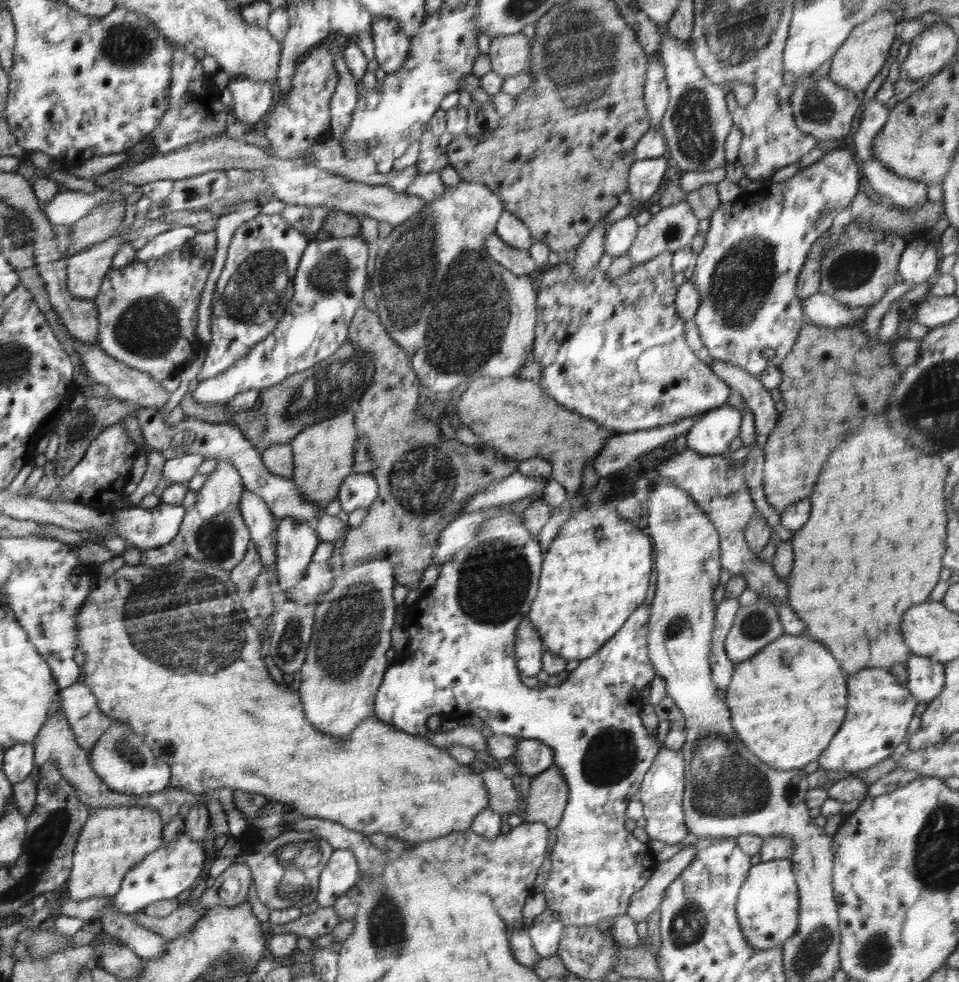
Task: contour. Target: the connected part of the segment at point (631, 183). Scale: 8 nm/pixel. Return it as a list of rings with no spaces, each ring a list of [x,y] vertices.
[[[666,156],[634,161],[628,169],[627,191],[632,198],[642,203],[648,201],[662,184],[668,166],[669,158]]]

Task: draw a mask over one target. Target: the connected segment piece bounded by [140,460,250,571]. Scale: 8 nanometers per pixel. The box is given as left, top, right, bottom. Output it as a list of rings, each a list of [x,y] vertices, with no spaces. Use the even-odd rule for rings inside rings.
[[[218,461],[216,471],[209,474],[208,481],[198,491],[194,508],[185,512],[174,540],[161,547],[141,550],[140,562],[143,566],[154,567],[190,557],[206,566],[229,571],[242,562],[250,541],[250,533],[244,525],[240,506],[244,486],[231,463]]]

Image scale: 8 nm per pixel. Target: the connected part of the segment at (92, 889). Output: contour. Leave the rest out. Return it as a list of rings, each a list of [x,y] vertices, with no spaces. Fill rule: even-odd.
[[[112,806],[90,810],[73,854],[73,865],[67,880],[69,898],[76,901],[114,896],[130,868],[162,846],[162,831],[160,812],[150,806]]]

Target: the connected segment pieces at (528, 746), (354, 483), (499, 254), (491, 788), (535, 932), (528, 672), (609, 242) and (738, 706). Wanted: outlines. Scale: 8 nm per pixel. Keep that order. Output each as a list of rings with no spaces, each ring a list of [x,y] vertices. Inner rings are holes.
[[[521,739],[513,756],[515,772],[526,774],[531,779],[554,765],[552,747],[536,739]]]
[[[351,473],[338,492],[343,514],[347,515],[358,508],[368,508],[378,498],[378,492],[378,484],[370,474]]]
[[[495,232],[486,237],[484,242],[488,255],[516,276],[535,277],[540,271],[528,251],[512,249]]]
[[[486,765],[480,773],[484,779],[484,787],[488,789],[488,808],[499,815],[519,814],[519,793],[514,789],[512,779],[506,777],[499,768]]]
[[[547,908],[534,919],[532,927],[526,931],[526,934],[532,940],[538,955],[547,958],[558,953],[564,928],[565,925],[560,920],[559,914]]]
[[[528,618],[516,628],[515,657],[519,673],[524,676],[534,676],[542,670],[542,642],[536,634],[536,629]]]
[[[630,215],[614,222],[604,236],[605,254],[612,258],[623,256],[627,253],[632,241],[636,238],[639,226],[636,217]]]
[[[786,633],[760,649],[754,658],[737,663],[727,690],[726,704],[732,712],[732,726],[738,738],[750,752],[776,770],[803,769],[814,762],[844,722],[848,704],[846,676],[830,650],[806,636]]]

